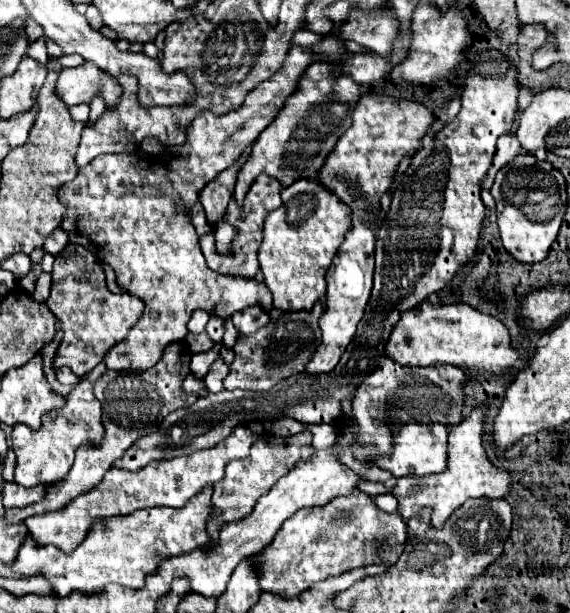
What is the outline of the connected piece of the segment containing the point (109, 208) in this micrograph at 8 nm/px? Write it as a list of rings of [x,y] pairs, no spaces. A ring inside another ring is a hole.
[[[333,34],[325,36],[323,42],[311,50],[293,46],[283,68],[251,90],[239,110],[223,116],[201,112],[187,130],[189,138],[185,146],[169,147],[149,162],[139,160],[135,154],[99,155],[79,170],[75,180],[59,188],[59,200],[67,204],[61,228],[69,232],[69,240],[87,246],[97,258],[105,260],[115,270],[117,284],[145,302],[145,312],[135,328],[131,328],[129,336],[107,352],[107,368],[153,368],[167,344],[185,340],[187,322],[197,308],[217,314],[219,318],[231,318],[241,308],[253,304],[271,310],[271,292],[263,282],[241,276],[221,276],[207,268],[197,232],[189,216],[177,210],[175,202],[181,198],[185,200],[185,208],[191,208],[199,190],[221,170],[229,168],[247,144],[257,140],[261,130],[275,120],[285,100],[293,94],[297,78],[309,66],[309,56],[313,52],[329,54],[331,62],[341,62],[343,72],[349,72],[359,84],[377,82],[391,68],[389,60],[379,58],[373,52],[367,52],[371,56],[351,54],[349,60],[341,60],[339,56],[345,54],[345,48]]]

